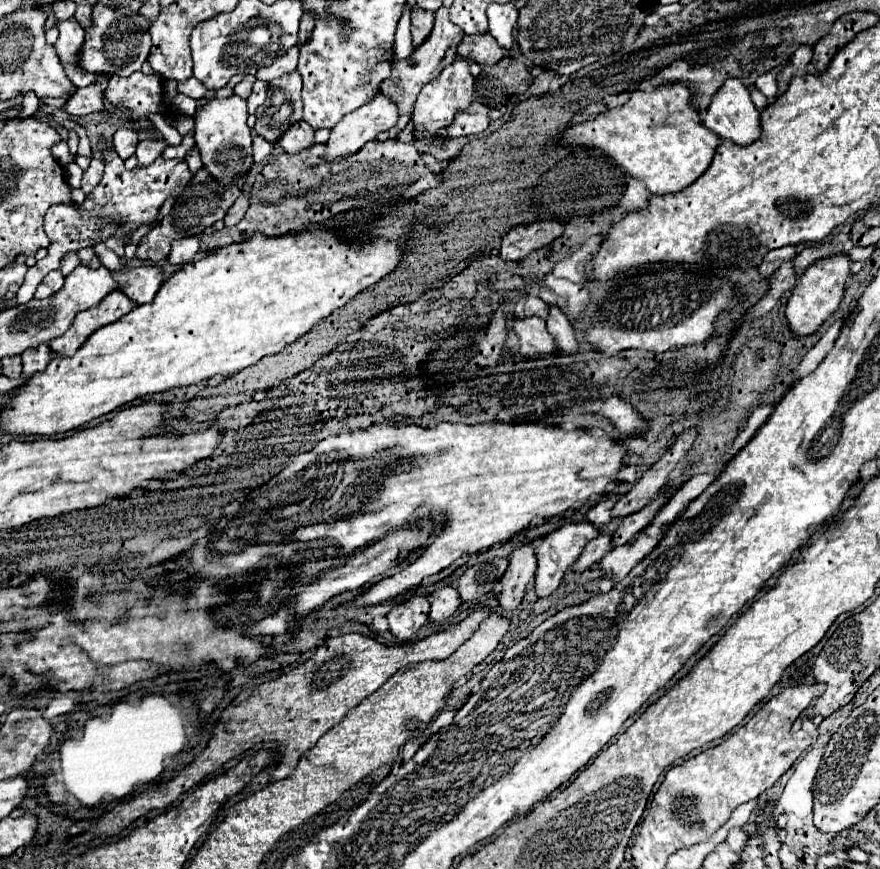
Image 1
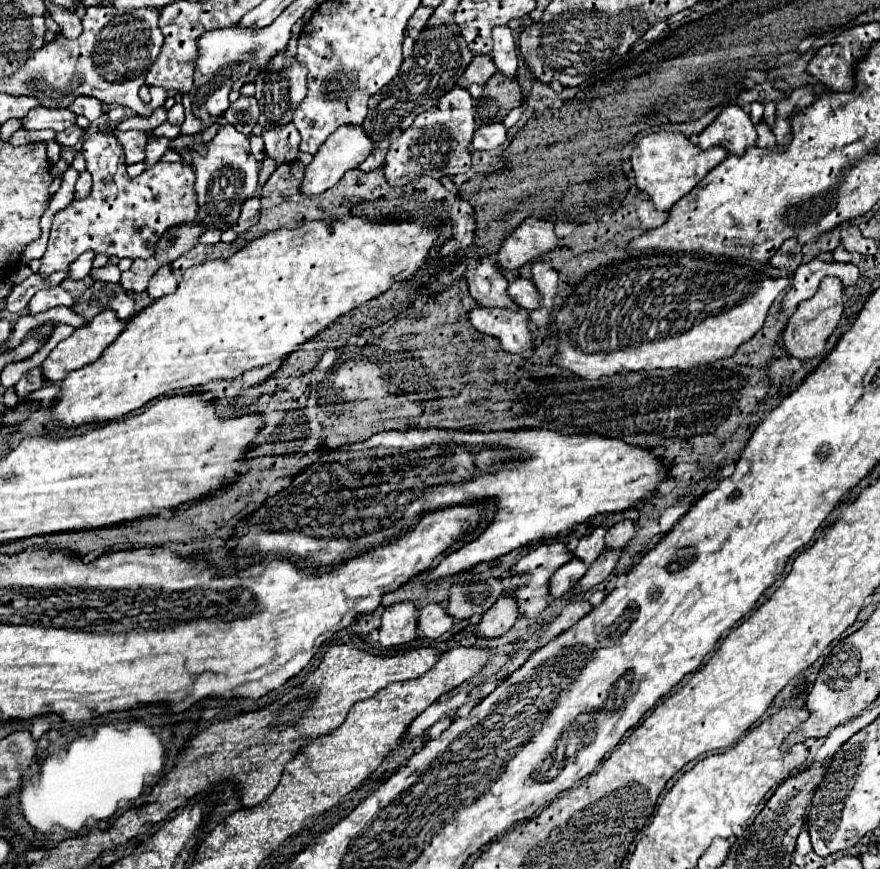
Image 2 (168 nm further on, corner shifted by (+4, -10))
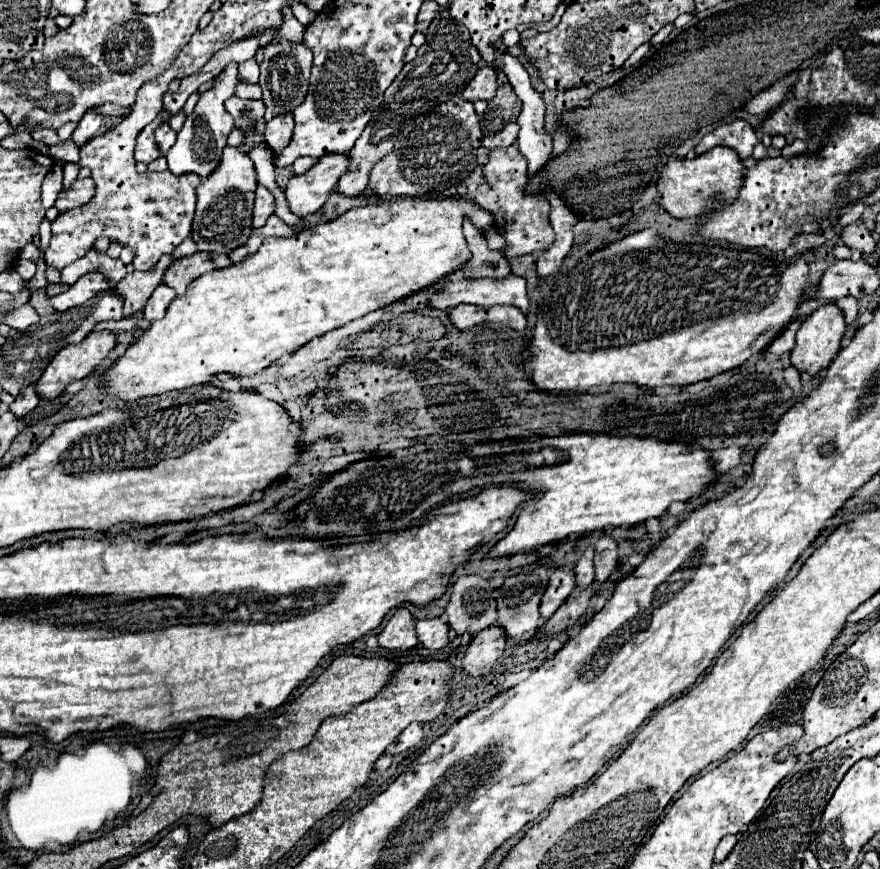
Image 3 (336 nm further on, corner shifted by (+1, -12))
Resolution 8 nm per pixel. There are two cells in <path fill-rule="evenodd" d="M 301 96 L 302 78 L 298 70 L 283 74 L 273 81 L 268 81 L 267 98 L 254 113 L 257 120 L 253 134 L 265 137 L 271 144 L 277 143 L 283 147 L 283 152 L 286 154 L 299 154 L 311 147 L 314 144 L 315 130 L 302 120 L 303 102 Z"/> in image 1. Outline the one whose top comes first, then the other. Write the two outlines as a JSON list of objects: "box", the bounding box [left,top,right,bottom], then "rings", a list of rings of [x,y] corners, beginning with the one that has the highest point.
[{"box":[253,70,302,144],"rings":[[[298,70],[268,81],[267,98],[257,107],[253,134],[265,137],[271,144],[302,120],[302,78]]]},{"box":[276,120,315,154],"rings":[[[300,120],[287,129],[276,143],[283,147],[286,154],[299,154],[314,144],[314,133],[315,130],[307,122]]]}]

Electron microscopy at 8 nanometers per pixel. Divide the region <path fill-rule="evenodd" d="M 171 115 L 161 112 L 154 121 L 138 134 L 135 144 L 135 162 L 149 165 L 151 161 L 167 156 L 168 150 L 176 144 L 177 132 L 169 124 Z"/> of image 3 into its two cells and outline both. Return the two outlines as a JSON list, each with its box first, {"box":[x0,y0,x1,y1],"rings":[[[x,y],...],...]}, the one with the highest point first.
[{"box":[135,111,170,166],"rings":[[[162,111],[138,134],[135,144],[135,162],[141,162],[148,166],[151,161],[160,158],[161,153],[155,139],[155,130],[160,124],[169,121],[170,116],[169,113]]]},{"box":[155,121,177,156],"rings":[[[166,121],[155,130],[155,139],[160,149],[161,156],[167,156],[168,150],[176,144],[177,132],[172,130],[169,121]]]}]

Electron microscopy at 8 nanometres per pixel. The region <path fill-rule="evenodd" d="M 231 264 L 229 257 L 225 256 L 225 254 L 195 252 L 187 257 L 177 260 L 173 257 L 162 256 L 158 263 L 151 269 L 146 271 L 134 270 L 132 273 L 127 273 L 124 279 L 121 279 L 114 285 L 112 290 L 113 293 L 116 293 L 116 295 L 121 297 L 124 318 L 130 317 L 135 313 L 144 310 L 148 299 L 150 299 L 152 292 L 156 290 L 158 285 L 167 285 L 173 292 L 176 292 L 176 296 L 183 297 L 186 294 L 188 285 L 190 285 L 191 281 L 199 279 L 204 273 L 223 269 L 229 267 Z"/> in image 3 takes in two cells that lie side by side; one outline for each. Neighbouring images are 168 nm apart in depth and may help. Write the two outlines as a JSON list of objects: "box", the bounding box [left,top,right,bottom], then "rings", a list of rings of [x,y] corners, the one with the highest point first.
[{"box":[161,252,231,297],"rings":[[[195,252],[173,261],[172,265],[166,269],[161,284],[167,285],[176,292],[176,296],[183,297],[191,281],[199,279],[204,273],[223,269],[231,264],[229,257],[225,254]]]},{"box":[112,256,175,318],"rings":[[[162,256],[151,269],[127,273],[124,279],[114,285],[112,290],[121,297],[124,318],[144,310],[152,292],[161,285],[164,273],[173,261],[175,261],[173,257]]]}]

